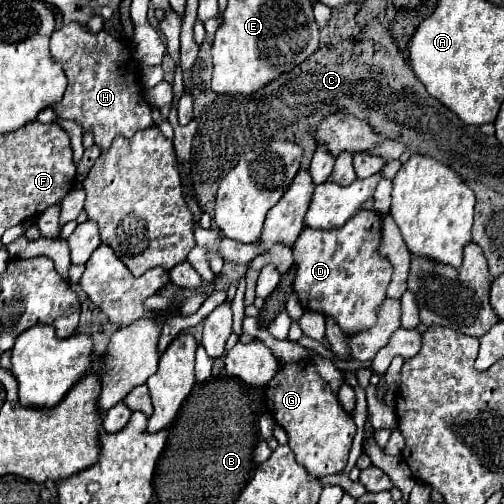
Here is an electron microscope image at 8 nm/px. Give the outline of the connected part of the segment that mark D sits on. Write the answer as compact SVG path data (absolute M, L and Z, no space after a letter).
M358 211L340 229L304 229L292 249L298 267L294 291L302 307L336 319L344 333L356 333L374 325L376 309L386 299L386 287L392 277L392 265L378 253L380 233L382 223L374 211Z

